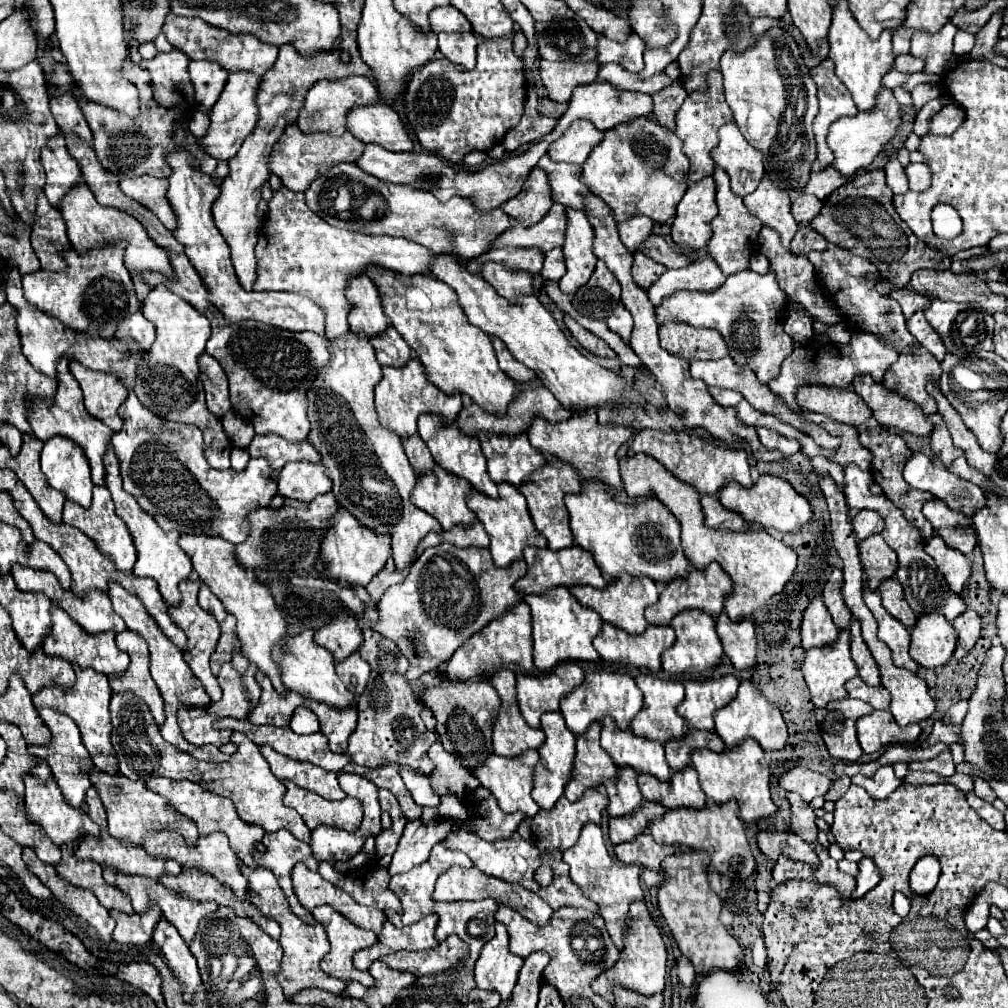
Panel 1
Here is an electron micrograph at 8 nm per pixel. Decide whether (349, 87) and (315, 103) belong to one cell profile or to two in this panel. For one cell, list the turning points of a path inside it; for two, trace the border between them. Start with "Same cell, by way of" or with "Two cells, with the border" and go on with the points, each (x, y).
Same cell, by way of (330, 97)

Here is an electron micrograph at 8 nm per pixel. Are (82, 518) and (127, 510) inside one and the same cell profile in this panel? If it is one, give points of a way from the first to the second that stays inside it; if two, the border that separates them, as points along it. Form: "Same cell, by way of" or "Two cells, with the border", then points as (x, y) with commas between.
Two cells, with the border (105, 486), (110, 491), (115, 506), (115, 513), (125, 522), (130, 534), (133, 536), (133, 543), (136, 547), (136, 563), (132, 572)

